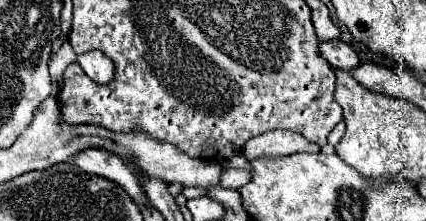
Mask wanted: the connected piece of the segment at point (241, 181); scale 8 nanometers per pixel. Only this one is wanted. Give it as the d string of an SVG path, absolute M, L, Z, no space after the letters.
M227 167L221 171L221 179L219 179L219 185L225 187L225 189L235 189L239 191L241 185L245 185L249 181L251 173L249 169L237 169L237 167Z

